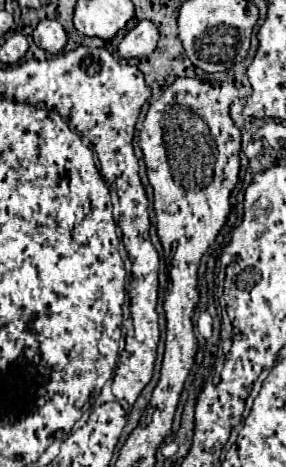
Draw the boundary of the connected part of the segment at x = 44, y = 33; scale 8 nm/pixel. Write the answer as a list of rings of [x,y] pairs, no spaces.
[[[40,21],[32,37],[38,47],[52,55],[58,55],[66,45],[66,31],[58,21]]]

